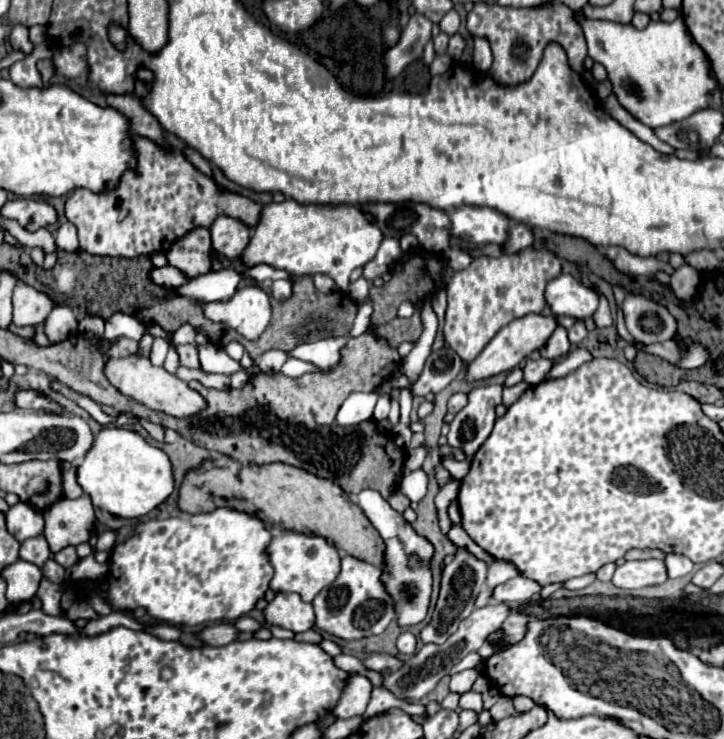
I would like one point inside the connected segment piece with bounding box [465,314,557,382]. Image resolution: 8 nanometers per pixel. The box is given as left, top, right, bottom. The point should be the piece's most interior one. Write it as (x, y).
(515, 342)

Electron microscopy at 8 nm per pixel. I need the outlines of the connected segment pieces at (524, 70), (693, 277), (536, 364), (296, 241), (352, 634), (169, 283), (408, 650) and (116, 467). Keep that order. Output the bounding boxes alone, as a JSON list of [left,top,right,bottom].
[[467,2,585,86],[670,263,699,302],[523,358,553,386],[241,198,383,290],[313,554,395,640],[151,266,189,288],[397,632,417,656],[77,428,173,518]]

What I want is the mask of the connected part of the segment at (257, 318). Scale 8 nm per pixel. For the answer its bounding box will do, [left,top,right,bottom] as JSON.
[203,286,271,340]

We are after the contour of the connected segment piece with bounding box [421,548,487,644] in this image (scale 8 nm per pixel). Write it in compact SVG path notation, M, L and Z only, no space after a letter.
M457 548L453 560L447 562L443 568L439 602L437 602L431 622L421 630L421 640L433 642L433 644L443 644L457 630L459 622L463 618L467 618L471 614L471 610L475 608L475 598L485 584L485 578L487 578L487 564L483 560L475 558L473 554L469 554L465 548Z

